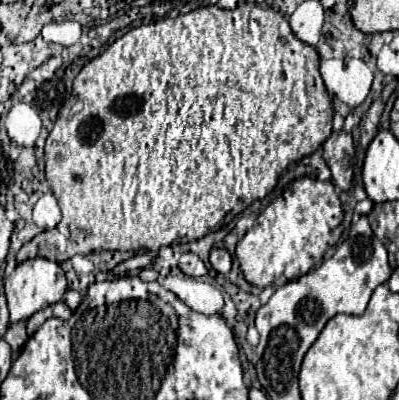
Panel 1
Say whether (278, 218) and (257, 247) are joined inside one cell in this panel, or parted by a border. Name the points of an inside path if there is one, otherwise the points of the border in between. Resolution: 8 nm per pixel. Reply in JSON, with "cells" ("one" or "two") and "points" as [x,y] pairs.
{"cells":"one","points":[[274,243]]}

